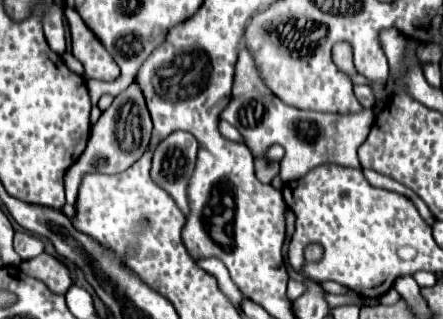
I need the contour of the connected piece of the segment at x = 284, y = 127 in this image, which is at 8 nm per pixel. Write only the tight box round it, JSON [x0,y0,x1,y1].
[223,52,373,190]

